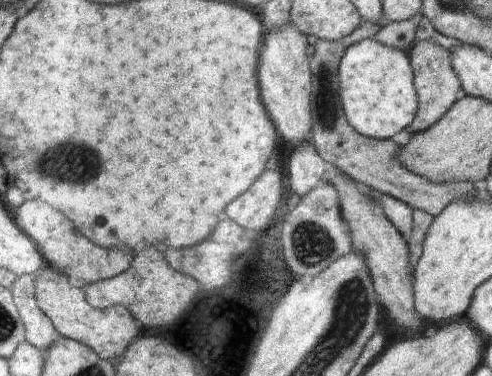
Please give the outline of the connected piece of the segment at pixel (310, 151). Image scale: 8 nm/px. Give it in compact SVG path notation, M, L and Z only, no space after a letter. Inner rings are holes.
M310 139L296 144L288 161L291 193L300 198L308 194L321 180L326 166Z

